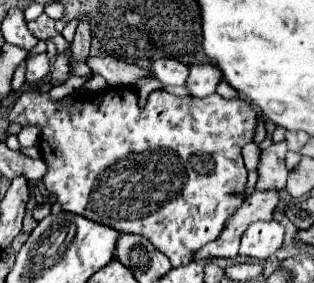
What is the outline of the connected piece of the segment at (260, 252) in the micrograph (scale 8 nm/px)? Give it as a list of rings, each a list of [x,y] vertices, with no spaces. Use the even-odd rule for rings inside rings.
[[[270,220],[270,222],[252,224],[242,236],[238,254],[252,258],[252,260],[266,260],[276,250],[280,250],[282,238],[284,238],[284,228],[280,224],[278,226],[272,226],[272,224],[278,224],[278,222]]]

